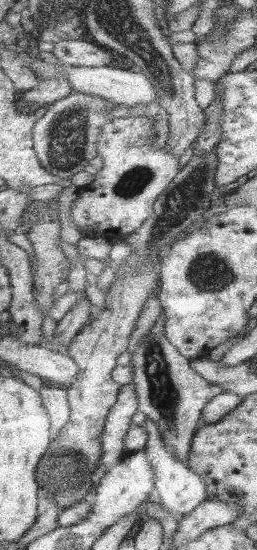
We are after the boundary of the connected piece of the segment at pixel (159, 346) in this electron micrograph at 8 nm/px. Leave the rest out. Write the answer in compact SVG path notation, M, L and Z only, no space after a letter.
M166 311L154 329L142 338L140 347L132 355L131 361L136 366L135 382L140 400L139 411L158 423L160 437L166 448L180 460L189 461L193 438L202 423L202 410L218 394L224 393L224 387L216 385L198 374L191 365L191 360L182 355L166 335Z

